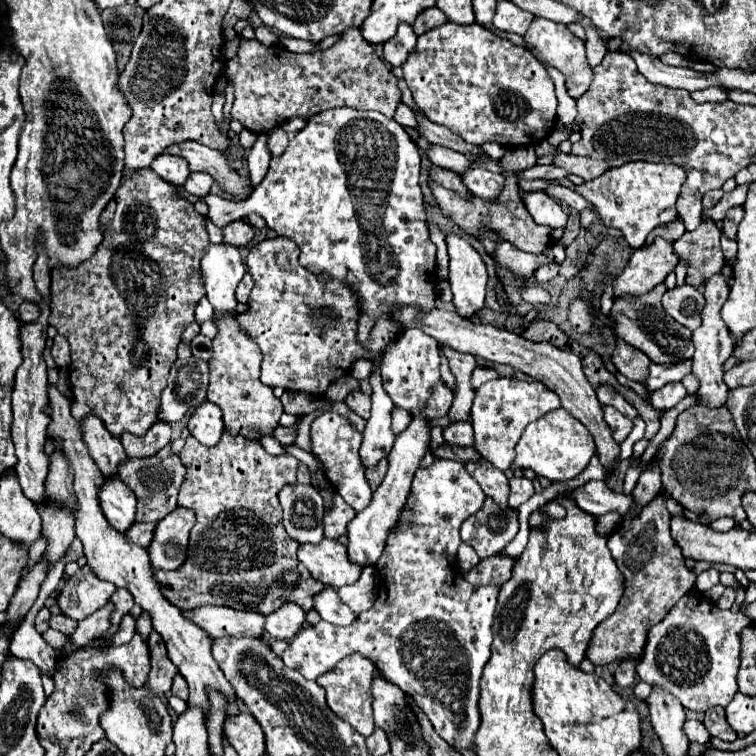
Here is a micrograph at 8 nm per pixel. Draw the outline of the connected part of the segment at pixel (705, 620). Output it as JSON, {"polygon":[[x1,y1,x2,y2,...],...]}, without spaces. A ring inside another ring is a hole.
{"polygon":[[681,597,667,617,649,629,643,661,637,665,637,675,645,683,663,685,671,691,685,709,707,711,711,707,727,707,739,691,739,633,751,623,743,613,719,611,705,597]]}

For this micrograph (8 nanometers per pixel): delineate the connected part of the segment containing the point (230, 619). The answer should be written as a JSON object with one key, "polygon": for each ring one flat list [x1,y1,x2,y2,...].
{"polygon":[[197,607,183,613,211,637,263,637,265,615,231,607]]}

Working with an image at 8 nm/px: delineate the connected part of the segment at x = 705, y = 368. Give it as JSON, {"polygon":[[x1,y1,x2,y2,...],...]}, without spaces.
{"polygon":[[721,273,713,275,707,285,703,287,703,295,705,295,705,307,701,311,703,317,703,325,699,329,693,331,693,343,695,343,695,355,693,355,693,375,699,381,699,405,709,407,709,409,719,409,725,405,727,401,727,385,723,381,723,371,721,365,731,357,731,351,735,347,735,341,731,337,731,333,727,333,727,325,721,319,721,305,727,301,729,297,729,285,725,281,725,277]]}

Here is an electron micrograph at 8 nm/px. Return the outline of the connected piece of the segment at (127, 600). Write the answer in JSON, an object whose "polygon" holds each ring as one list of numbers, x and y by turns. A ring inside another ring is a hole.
{"polygon":[[117,589,115,593,113,593,113,597,111,597,111,601,113,601,113,605,115,605,115,613,111,615,111,623,113,623,113,627,103,635,103,637,111,637,115,631,117,631,117,627,119,627,119,621,121,621,121,617,133,607,133,597,131,597,131,593,127,593,127,589]]}

